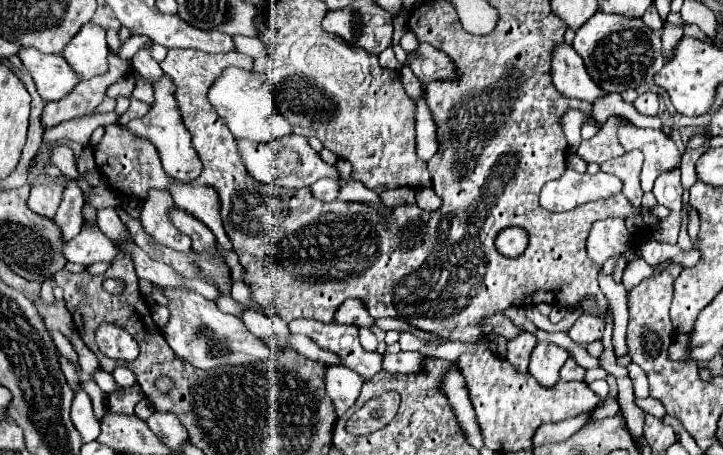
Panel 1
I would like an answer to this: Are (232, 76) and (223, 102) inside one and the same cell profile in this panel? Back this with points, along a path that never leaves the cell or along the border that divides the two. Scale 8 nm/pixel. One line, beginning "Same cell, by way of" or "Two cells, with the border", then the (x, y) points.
Same cell, by way of (231, 89)

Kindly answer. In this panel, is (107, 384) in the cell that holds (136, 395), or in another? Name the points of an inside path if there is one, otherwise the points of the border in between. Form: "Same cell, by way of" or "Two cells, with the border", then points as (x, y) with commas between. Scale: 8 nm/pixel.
Two cells, with the border (108, 396), (111, 395), (113, 392), (119, 391), (121, 388)

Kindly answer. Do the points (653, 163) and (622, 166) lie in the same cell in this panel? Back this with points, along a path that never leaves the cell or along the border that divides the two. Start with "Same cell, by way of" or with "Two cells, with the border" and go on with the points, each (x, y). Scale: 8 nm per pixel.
Two cells, with the border (636, 149), (640, 149), (640, 151), (642, 151), (644, 154), (644, 163), (640, 174), (640, 184), (642, 192), (644, 194)

